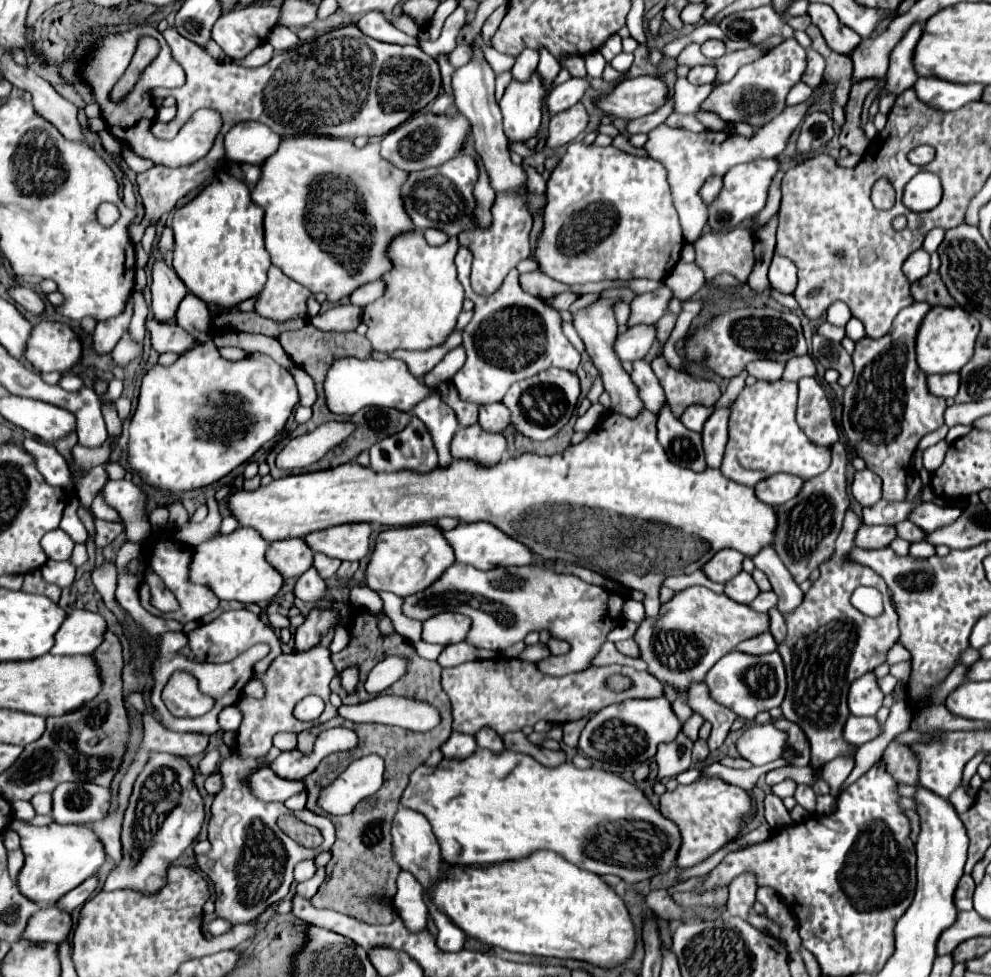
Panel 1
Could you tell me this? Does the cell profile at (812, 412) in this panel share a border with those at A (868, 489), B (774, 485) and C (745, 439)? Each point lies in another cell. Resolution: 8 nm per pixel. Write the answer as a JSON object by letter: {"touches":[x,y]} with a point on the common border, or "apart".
{"A":"apart","B":"apart","C":{"touches":[799,425]}}

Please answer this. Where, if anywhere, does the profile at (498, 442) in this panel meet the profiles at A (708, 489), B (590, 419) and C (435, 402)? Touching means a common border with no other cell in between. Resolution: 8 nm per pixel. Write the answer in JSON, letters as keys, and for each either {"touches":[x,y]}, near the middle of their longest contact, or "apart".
{"A":{"touches":[478,463]},"B":"apart","C":{"touches":[450,443]}}

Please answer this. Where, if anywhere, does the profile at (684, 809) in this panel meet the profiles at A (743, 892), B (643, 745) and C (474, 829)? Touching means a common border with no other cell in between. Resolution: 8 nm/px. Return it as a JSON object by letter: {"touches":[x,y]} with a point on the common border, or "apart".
{"A":"apart","B":"apart","C":{"touches":[680,833]}}

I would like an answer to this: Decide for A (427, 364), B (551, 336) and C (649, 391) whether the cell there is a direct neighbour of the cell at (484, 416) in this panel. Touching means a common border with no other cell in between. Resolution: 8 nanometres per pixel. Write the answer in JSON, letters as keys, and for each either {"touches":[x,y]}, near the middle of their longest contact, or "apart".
{"A":"apart","B":{"touches":[489,403]},"C":"apart"}

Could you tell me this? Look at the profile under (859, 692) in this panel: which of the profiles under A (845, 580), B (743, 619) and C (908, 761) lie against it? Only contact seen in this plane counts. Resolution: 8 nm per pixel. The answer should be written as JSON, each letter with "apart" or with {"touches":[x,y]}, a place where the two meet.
{"A":{"touches":[849,688]},"B":"apart","C":"apart"}

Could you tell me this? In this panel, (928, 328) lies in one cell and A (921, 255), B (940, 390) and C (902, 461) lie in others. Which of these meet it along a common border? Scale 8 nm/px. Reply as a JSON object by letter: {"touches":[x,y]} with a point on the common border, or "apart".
{"A":"apart","B":{"touches":[942,373]},"C":{"touches":[914,344]}}

